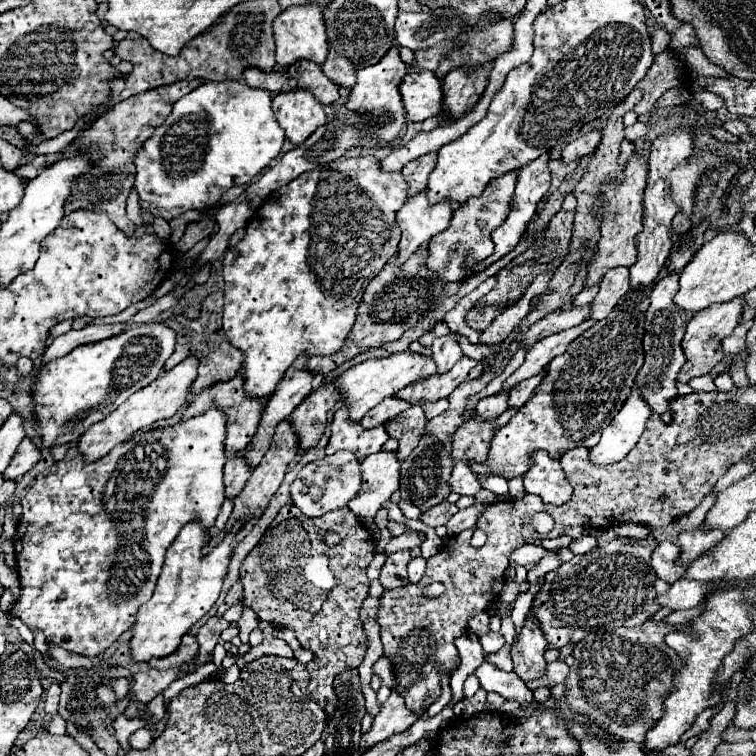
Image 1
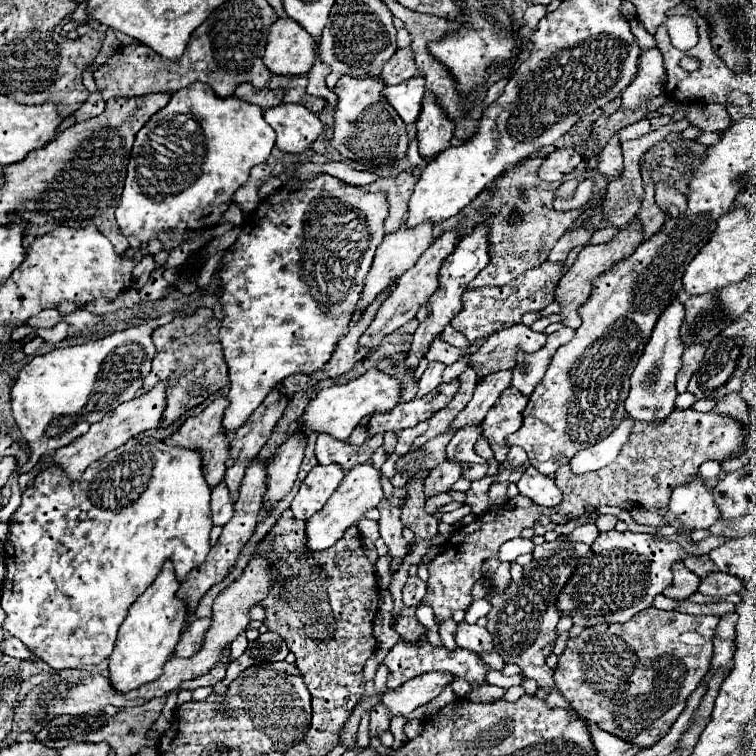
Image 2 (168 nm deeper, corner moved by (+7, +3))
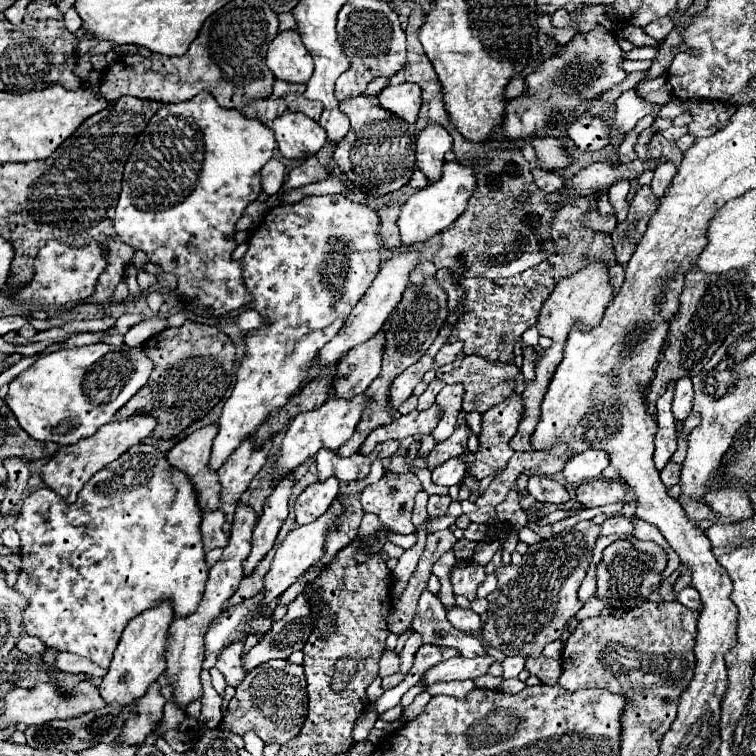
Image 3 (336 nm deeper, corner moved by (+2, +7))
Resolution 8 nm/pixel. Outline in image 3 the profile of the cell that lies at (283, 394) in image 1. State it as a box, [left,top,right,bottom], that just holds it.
[217,438,271,534]

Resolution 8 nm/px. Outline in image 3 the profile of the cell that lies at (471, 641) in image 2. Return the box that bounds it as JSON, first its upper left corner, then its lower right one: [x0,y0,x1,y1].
[447,606,481,632]

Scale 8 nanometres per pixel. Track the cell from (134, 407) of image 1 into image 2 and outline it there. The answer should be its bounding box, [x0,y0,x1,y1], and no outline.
[54,380,168,480]

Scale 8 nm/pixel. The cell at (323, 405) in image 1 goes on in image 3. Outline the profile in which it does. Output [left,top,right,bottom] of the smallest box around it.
[243,478,295,576]

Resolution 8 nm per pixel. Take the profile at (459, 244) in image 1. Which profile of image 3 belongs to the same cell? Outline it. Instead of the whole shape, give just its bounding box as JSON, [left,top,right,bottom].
[333,330,385,400]

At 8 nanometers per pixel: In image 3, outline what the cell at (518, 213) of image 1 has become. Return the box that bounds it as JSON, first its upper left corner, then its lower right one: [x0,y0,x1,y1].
[389,326,451,408]

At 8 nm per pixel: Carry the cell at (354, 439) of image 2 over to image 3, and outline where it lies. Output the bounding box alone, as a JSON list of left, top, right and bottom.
[337,276,449,456]

